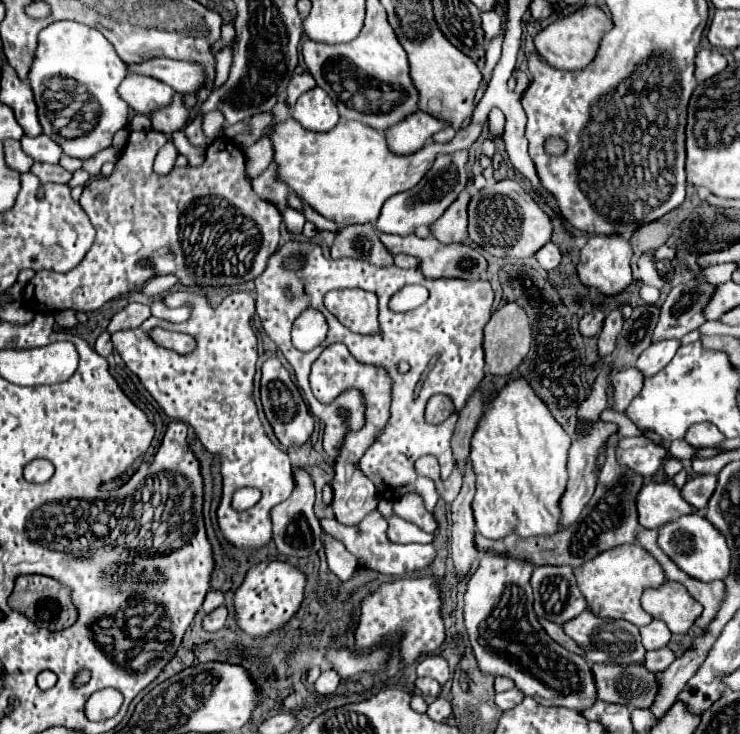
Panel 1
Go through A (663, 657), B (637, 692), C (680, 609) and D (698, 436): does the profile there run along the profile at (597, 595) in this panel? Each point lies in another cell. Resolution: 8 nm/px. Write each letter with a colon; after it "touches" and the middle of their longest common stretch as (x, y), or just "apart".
A: apart
B: apart
C: touches (641, 595)
D: apart

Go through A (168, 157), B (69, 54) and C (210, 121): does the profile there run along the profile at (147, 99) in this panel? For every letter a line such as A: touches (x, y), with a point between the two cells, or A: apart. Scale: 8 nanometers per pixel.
A: apart
B: touches (118, 94)
C: apart

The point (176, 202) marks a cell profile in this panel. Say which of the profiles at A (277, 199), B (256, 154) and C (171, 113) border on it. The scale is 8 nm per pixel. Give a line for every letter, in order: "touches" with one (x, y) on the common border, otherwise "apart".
A: touches (263, 199)
B: touches (244, 168)
C: touches (160, 131)

